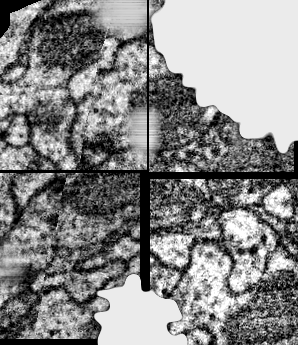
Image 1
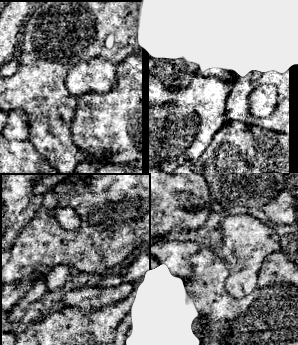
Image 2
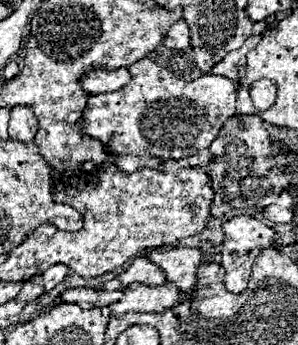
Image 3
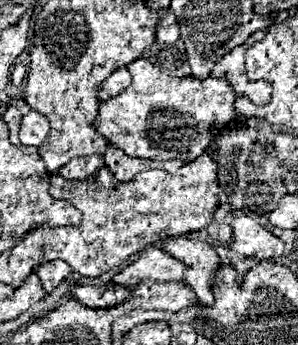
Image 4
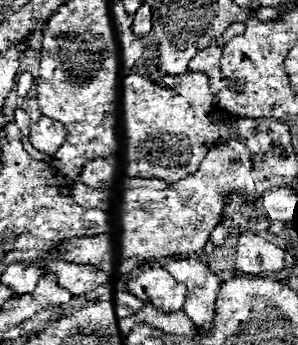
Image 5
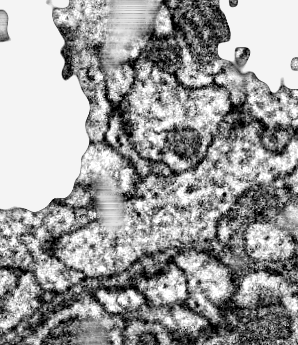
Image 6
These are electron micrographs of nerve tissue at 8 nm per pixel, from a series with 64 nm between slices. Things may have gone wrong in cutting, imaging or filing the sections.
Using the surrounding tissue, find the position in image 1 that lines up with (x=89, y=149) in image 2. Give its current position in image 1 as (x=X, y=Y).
(x=96, y=133)

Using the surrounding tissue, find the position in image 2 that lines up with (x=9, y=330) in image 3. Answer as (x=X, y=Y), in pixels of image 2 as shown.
(x=16, y=334)

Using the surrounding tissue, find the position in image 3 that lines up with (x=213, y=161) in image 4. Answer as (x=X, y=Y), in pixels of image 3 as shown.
(x=215, y=161)

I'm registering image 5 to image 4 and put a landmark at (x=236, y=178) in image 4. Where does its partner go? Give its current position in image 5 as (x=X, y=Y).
(x=232, y=190)

